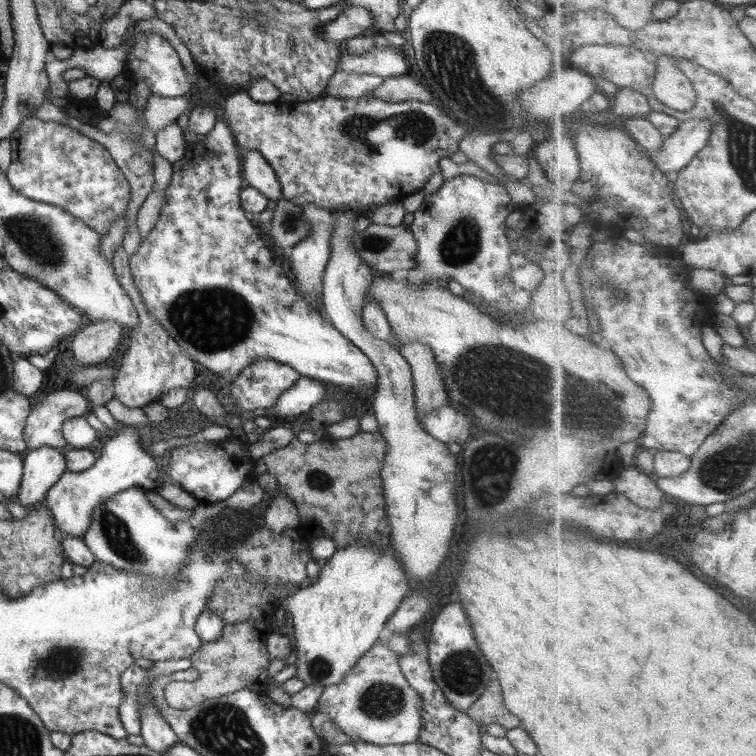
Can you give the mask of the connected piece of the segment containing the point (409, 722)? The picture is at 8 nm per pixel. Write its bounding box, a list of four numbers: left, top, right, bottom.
[315,642,423,746]

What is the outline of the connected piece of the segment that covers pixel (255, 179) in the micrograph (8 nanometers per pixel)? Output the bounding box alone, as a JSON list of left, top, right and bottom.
[242,150,282,201]

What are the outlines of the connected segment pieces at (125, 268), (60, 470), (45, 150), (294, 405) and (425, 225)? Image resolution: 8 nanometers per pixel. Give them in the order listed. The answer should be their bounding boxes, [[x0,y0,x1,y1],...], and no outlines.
[[112,246,196,409],[18,446,68,508],[7,118,129,235],[273,376,325,416],[405,174,544,316]]

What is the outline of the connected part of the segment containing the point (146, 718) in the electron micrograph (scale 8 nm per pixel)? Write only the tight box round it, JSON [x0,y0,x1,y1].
[139,693,178,755]

